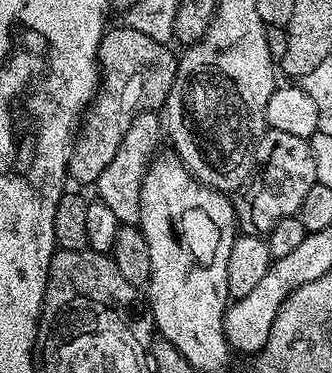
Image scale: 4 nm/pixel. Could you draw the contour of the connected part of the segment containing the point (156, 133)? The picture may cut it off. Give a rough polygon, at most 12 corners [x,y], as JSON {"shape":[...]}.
{"shape":[[147,111],[94,185],[122,225],[140,221],[144,179],[162,143]]}

